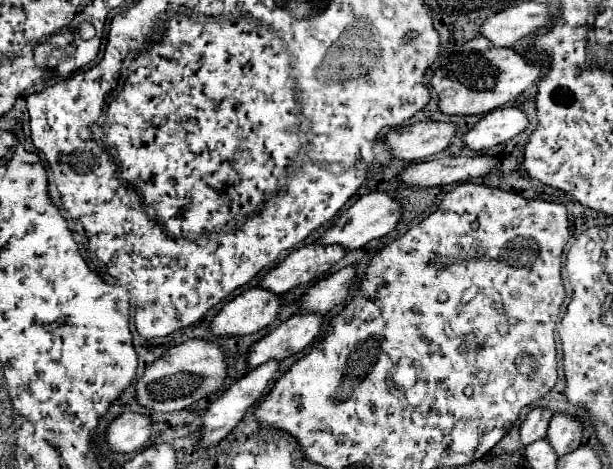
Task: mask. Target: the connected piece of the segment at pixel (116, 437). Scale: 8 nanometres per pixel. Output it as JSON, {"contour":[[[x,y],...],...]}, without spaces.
{"contour":[[[121,413],[105,431],[105,443],[115,453],[131,453],[143,447],[151,435],[151,421],[139,413]]]}

